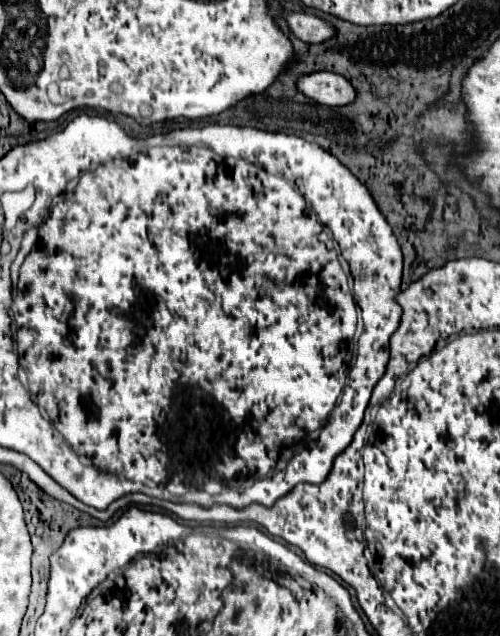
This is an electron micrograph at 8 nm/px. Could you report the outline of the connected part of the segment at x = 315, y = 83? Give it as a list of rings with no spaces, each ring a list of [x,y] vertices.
[[[333,72],[303,74],[297,78],[295,86],[303,96],[327,106],[345,106],[355,98],[353,86]]]

